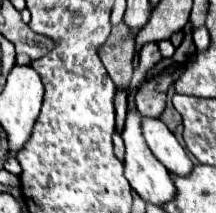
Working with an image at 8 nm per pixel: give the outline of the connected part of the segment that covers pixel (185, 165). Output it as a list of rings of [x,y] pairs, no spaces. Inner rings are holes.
[[[140,116],[142,136],[152,150],[152,154],[172,172],[178,176],[186,176],[192,170],[192,162],[186,150],[178,144],[176,136],[166,128],[160,118],[144,118]]]

